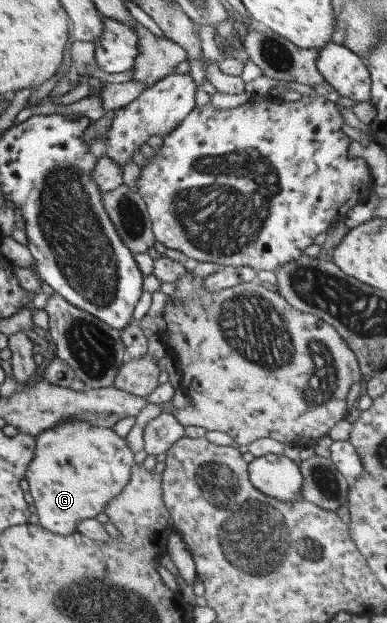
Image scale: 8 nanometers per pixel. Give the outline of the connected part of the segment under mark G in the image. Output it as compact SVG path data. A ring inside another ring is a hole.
M66 420L56 424L34 437L34 460L30 460L23 478L28 483L30 496L38 517L38 525L46 531L60 536L76 532L76 523L82 519L94 519L102 513L107 502L120 494L120 491L130 482L130 469L134 454L126 446L124 439L119 438L111 429L90 426L80 420Z

